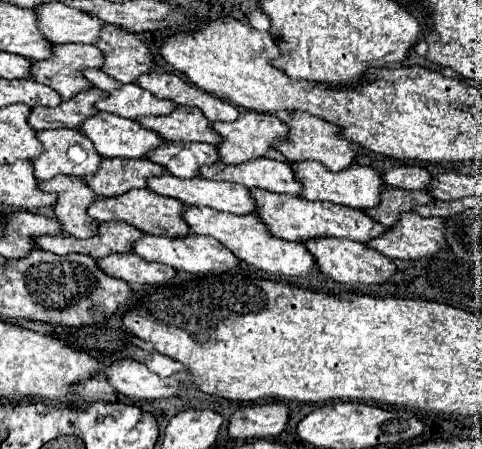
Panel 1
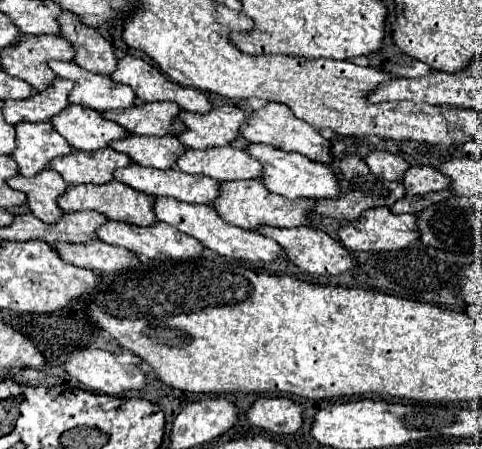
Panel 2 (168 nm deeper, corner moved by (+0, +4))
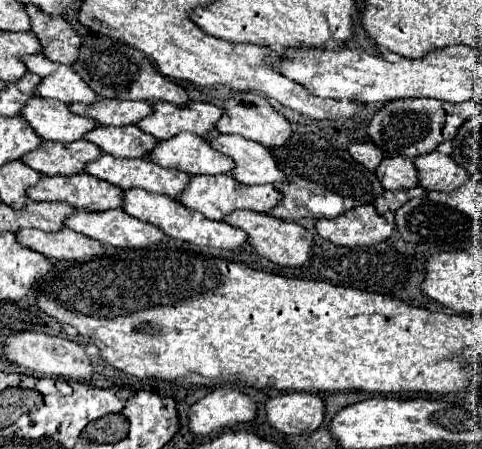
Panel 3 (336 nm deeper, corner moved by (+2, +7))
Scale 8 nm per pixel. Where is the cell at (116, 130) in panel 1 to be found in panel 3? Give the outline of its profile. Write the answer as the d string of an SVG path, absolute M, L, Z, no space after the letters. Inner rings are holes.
M36 95L26 101L20 115L28 121L28 125L32 125L40 139L52 139L62 143L78 141L84 137L84 133L96 127L92 119L74 115L66 103Z

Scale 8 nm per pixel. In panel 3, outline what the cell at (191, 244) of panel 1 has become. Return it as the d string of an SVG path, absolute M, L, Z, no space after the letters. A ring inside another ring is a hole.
M122 209L112 211L74 211L72 217L66 217L64 227L82 233L90 239L100 241L102 245L114 245L120 249L138 249L152 247L164 239L164 233L158 227L152 227Z

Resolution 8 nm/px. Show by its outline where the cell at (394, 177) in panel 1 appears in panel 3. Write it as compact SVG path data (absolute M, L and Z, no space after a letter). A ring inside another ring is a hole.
M354 141L348 145L348 153L370 171L374 171L382 161L382 151L372 141Z

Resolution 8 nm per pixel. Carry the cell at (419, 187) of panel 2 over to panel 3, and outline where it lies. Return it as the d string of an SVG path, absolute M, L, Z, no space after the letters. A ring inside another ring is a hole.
M388 157L388 159L384 159L376 167L374 175L378 177L378 181L384 189L410 189L410 187L418 185L416 167L406 157Z

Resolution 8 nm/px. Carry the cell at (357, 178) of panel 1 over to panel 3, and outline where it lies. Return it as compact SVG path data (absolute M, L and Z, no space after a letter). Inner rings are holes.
M218 135L210 143L220 153L232 157L236 165L236 169L232 169L232 175L238 183L244 183L244 185L270 183L272 185L276 181L286 181L284 173L276 167L272 153L264 145L256 141L248 141L240 135Z

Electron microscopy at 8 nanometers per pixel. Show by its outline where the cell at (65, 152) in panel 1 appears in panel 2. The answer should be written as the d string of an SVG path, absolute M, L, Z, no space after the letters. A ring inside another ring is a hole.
M50 122L16 124L16 150L12 158L20 166L22 176L36 176L50 166L50 160L70 154L74 148L50 128Z

